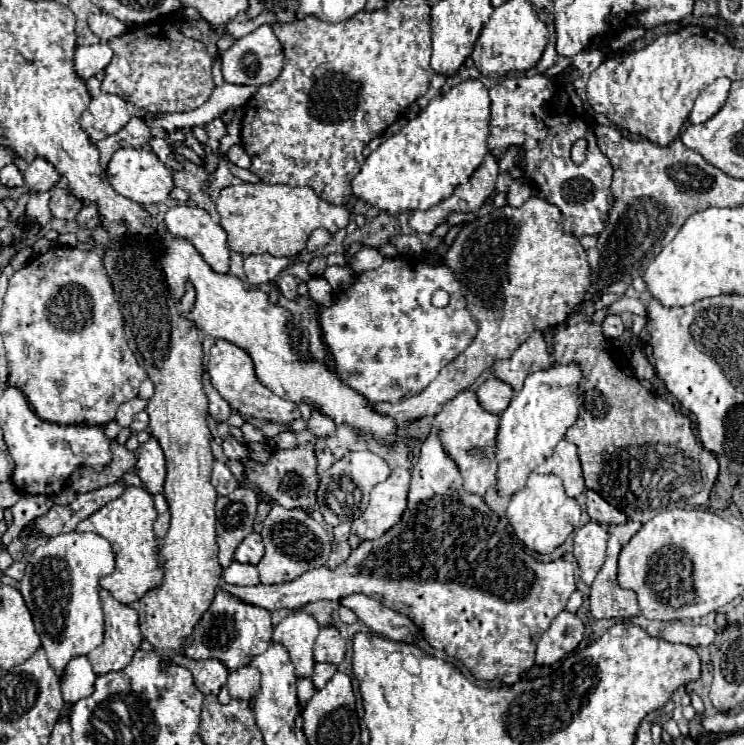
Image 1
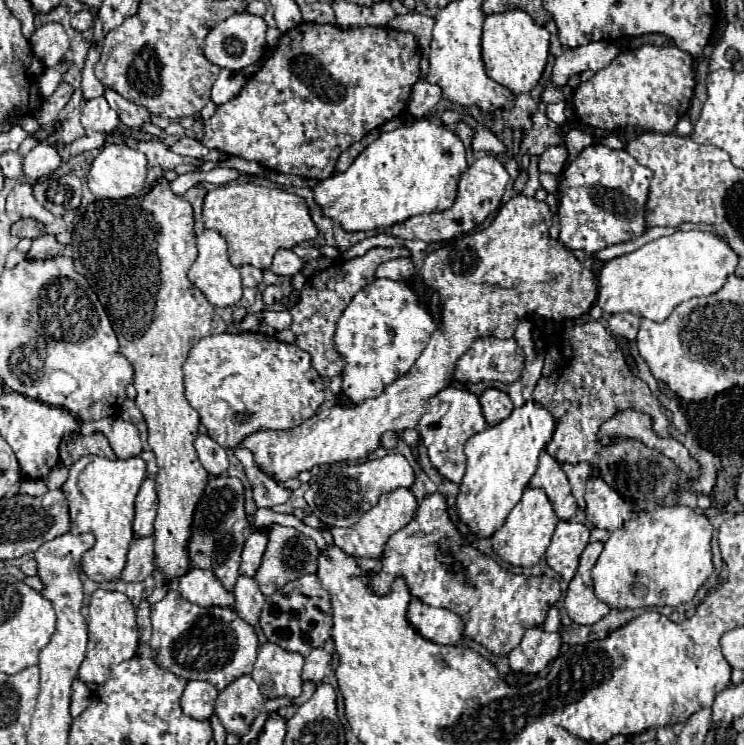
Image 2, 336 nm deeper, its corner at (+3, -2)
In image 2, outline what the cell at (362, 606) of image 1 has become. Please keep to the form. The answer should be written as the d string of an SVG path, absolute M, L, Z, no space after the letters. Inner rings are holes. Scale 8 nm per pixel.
M416 598L410 600L406 618L426 640L436 644L456 644L462 640L462 620L446 608L432 608Z

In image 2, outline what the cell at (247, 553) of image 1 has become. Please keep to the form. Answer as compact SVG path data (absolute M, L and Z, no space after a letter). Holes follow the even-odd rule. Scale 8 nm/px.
M254 530L246 544L244 544L244 550L242 550L242 562L240 562L240 574L244 576L254 576L256 570L260 568L260 562L262 562L262 554L266 550L266 542L268 542L268 536L264 530Z

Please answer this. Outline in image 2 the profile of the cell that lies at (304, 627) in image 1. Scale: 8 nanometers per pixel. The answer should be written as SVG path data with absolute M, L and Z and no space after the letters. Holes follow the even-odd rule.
M266 642L258 650L258 660L254 664L252 678L266 698L298 698L302 692L302 666L302 654L288 652L276 642Z

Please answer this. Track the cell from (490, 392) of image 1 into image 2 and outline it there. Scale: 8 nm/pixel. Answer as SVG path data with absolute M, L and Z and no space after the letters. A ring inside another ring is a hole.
M496 388L484 390L484 394L480 396L480 404L482 404L484 418L490 426L494 426L494 424L502 422L504 418L508 418L512 408L514 408L508 394L502 392L502 390L496 390Z

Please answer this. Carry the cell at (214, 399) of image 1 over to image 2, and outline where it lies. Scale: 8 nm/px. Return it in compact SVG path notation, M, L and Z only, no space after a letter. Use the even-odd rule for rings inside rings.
M236 446L234 454L244 466L244 472L248 476L252 490L254 490L254 502L256 502L258 508L272 508L276 504L284 504L290 498L292 492L278 486L268 474L262 472L260 466L256 464L256 460L254 460L254 454L248 448Z

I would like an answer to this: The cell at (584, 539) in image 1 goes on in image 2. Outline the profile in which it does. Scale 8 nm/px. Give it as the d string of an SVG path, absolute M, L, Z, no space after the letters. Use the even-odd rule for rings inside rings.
M560 522L554 530L552 542L546 550L546 562L554 568L566 582L576 574L580 554L590 542L590 530L580 522Z

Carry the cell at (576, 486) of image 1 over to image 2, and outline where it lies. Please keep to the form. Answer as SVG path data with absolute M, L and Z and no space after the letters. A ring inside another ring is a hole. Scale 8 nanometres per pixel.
M542 450L540 454L540 464L536 474L530 478L530 488L542 488L548 496L548 500L554 506L554 512L558 514L558 518L562 520L570 520L576 510L576 498L570 492L570 484L568 484L568 476L562 470L560 462L554 460L546 450Z

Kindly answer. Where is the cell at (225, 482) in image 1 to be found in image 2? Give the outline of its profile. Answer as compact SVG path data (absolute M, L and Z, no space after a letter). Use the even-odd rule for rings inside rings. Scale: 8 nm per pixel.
M200 434L194 442L194 448L198 452L200 464L204 466L204 470L212 476L222 476L228 470L228 454L226 450L216 444L212 438L208 438L206 434Z

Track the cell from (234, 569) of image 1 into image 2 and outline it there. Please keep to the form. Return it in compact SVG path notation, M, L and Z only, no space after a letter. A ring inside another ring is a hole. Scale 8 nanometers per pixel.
M238 576L238 582L234 586L234 596L236 596L234 608L236 608L238 616L250 624L256 624L260 610L264 606L264 602L262 602L264 594L260 592L256 580L250 576Z

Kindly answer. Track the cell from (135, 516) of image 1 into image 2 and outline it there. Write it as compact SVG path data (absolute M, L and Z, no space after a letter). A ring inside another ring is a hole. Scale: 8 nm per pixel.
M84 456L70 466L70 476L62 488L70 502L70 532L92 532L96 536L94 548L82 558L82 570L90 580L112 582L120 578L126 566L130 542L134 538L134 500L144 478L146 464L138 456L128 460Z

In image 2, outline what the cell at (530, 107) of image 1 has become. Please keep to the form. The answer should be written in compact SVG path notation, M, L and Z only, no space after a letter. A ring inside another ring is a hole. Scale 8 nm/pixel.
M588 146L570 162L562 176L562 202L558 210L560 242L570 250L600 252L606 246L634 240L646 232L644 204L650 186L650 170L640 166L626 150Z

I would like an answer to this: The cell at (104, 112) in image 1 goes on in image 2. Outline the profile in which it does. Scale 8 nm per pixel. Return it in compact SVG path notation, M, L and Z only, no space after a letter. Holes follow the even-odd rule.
M104 96L88 100L82 106L82 126L84 126L84 130L114 132L118 124L120 124L118 114L108 106Z

